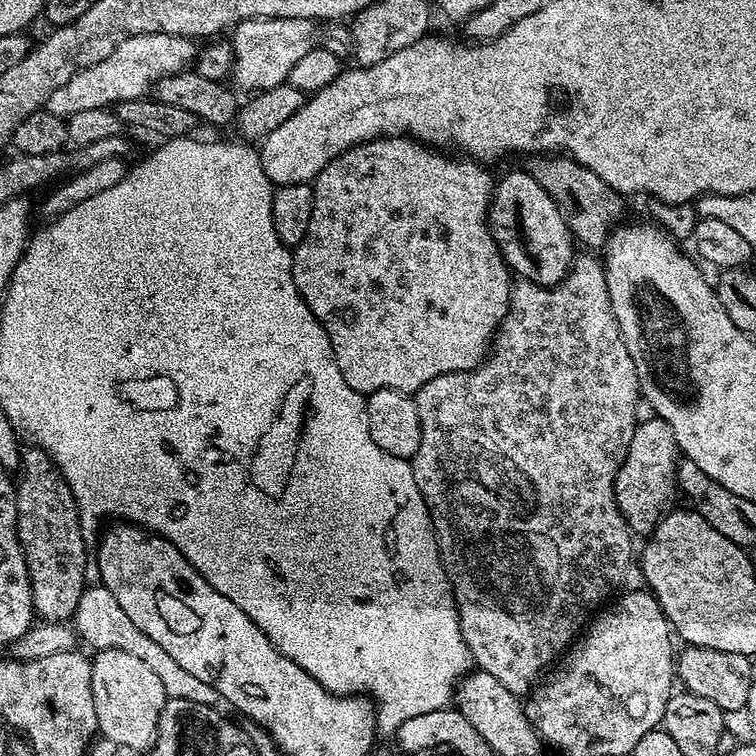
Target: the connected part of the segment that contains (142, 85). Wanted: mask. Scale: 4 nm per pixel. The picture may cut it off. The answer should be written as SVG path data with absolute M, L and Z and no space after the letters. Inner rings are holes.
M142 34L126 38L114 50L114 54L110 54L110 58L102 58L102 62L74 74L66 86L54 90L46 105L47 111L67 118L76 111L107 109L122 100L147 97L157 80L185 71L193 63L198 48L192 44L195 43L187 36L170 34Z

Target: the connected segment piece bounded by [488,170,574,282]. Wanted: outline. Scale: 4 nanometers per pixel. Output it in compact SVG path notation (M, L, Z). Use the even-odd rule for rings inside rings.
M527 170L520 172L508 172L504 177L495 181L492 189L492 203L488 206L488 229L492 232L500 230L512 230L510 228L510 214L516 222L516 238L520 248L524 250L524 258L530 262L532 270L538 270L540 265L548 266L546 280L542 282L554 282L554 278L566 279L568 269L574 263L574 241L572 232L566 226L554 198L534 182L534 178ZM554 268L562 268L562 274L558 274Z

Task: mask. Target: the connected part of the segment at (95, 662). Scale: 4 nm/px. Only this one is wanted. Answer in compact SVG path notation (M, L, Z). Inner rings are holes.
M98 650L91 661L97 731L117 747L147 751L156 740L158 718L167 700L159 677L145 662L126 651Z

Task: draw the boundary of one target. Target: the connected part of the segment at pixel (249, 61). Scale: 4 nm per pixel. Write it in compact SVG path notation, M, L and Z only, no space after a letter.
M243 20L237 24L230 36L233 50L230 76L236 79L235 87L263 90L285 83L298 58L314 47L312 28L310 20Z

